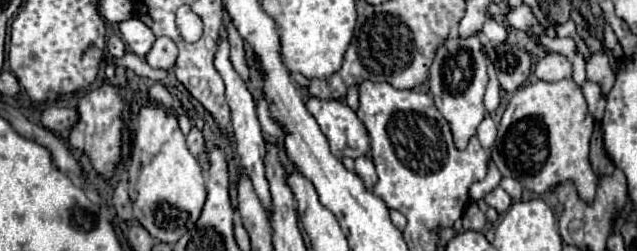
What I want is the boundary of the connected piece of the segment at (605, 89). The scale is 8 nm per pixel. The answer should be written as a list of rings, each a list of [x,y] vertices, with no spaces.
[[[593,54],[587,62],[587,78],[601,86],[601,96],[607,96],[615,84],[615,72],[609,66],[607,54]]]

